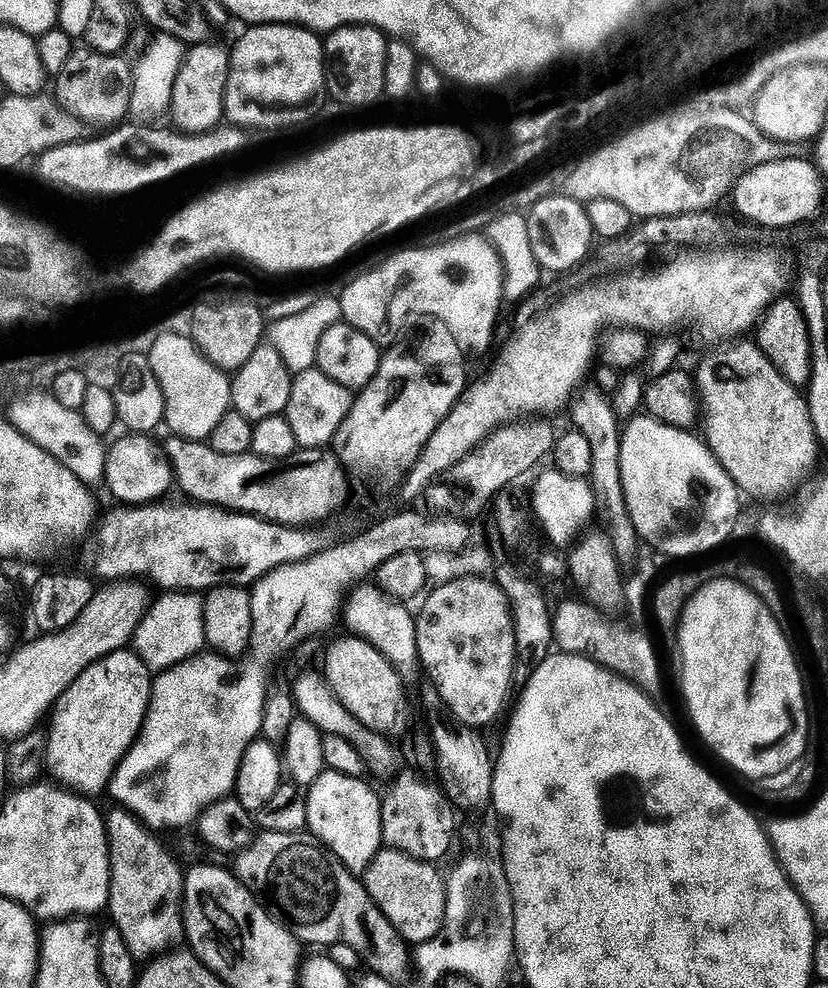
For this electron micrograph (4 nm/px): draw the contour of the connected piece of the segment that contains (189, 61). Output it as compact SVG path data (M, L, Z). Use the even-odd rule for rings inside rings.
M207 42L187 49L184 64L174 82L170 117L177 129L185 134L210 132L221 127L225 119L224 95L231 72L232 57L229 49L220 44Z

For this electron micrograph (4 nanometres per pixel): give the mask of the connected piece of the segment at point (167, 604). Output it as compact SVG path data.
M168 592L153 603L134 637L134 651L153 670L167 670L205 651L204 596L195 592Z

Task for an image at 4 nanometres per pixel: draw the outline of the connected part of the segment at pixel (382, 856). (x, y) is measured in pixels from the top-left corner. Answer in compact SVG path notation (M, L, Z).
M385 847L372 859L372 865L363 873L362 883L368 889L370 898L382 910L382 914L394 926L397 934L409 945L419 946L433 940L444 926L444 915L447 908L446 880L435 863L419 860L397 848Z

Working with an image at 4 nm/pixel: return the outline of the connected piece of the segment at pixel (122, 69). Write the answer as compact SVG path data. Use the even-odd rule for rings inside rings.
M83 46L68 56L60 77L56 80L56 92L61 104L90 123L114 123L123 121L131 113L131 96L134 90L133 65L127 64L115 51L97 52L91 46Z

